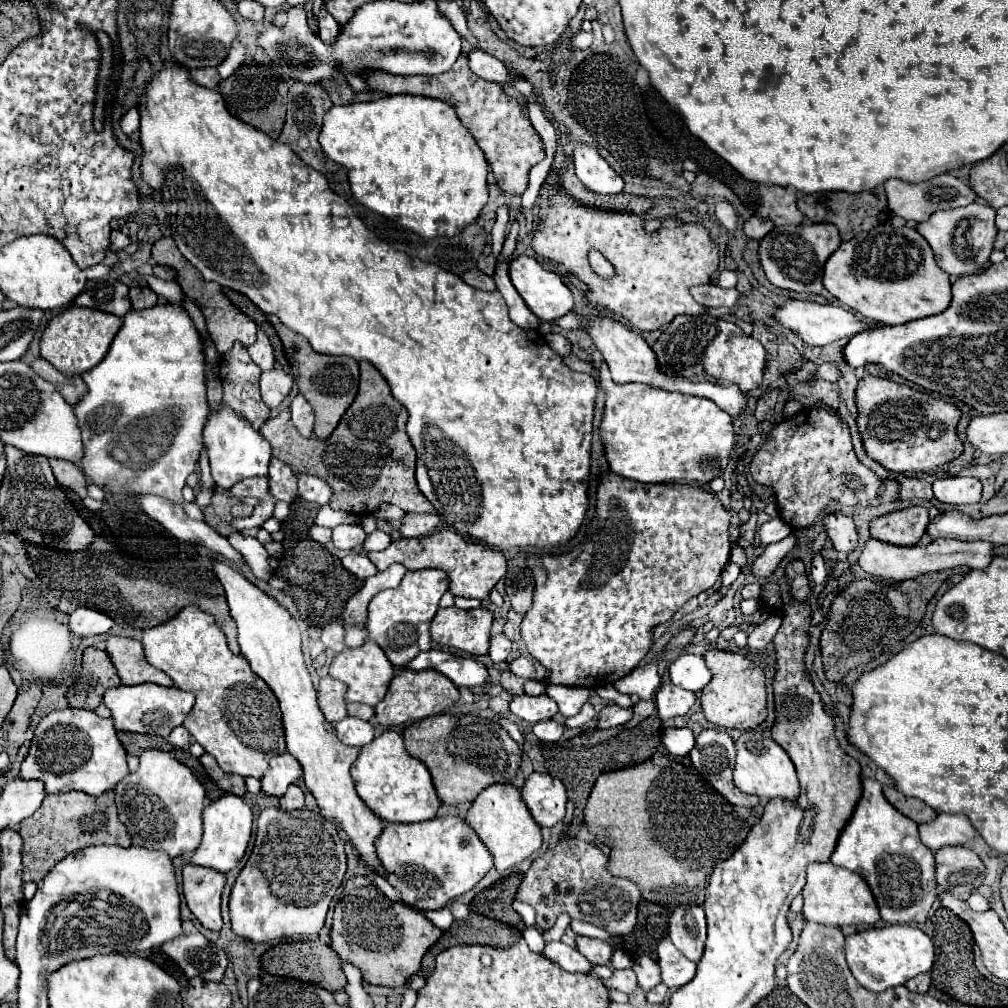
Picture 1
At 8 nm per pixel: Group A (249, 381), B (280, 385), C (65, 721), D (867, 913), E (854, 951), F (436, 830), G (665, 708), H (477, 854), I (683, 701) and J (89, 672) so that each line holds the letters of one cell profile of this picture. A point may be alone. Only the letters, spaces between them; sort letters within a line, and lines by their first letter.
A
B
C
D
E
F H
G I
J

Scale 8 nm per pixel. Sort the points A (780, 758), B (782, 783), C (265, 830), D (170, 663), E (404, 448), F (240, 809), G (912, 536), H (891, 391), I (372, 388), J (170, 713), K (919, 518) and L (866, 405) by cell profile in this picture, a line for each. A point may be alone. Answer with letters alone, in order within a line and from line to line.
A B
C
D
E I
F
G K
H L
J

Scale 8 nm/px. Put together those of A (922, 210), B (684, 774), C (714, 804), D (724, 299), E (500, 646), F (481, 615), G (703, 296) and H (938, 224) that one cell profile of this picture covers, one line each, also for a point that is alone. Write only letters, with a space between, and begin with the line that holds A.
A
B C
D G
E
F
H

